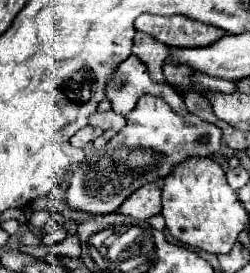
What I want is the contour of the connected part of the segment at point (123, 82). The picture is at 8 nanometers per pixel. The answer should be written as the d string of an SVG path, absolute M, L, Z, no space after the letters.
M132 54L122 62L122 74L114 70L110 82L106 84L106 98L110 100L114 112L128 114L142 94L154 94L164 98L178 114L188 112L182 102L182 96L168 82L154 82L150 78L148 66Z

